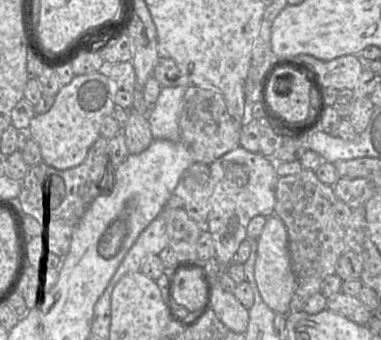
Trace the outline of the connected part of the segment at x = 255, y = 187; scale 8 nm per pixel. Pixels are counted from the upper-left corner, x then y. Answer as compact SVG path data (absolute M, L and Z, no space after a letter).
M243 147L229 151L209 164L213 180L213 191L209 199L209 213L206 220L207 231L211 234L215 246L215 258L219 261L221 271L226 272L227 266L233 261L233 256L242 241L247 239L247 227L252 218L258 215L270 217L274 213L276 202L275 189L279 175L276 172L276 162L259 152L251 152Z

